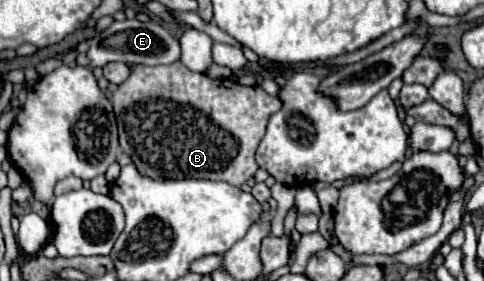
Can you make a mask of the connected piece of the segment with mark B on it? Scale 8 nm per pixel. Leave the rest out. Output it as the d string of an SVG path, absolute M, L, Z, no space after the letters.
M182 61L172 65L134 65L130 77L112 97L120 147L128 153L140 173L152 179L212 179L240 187L258 169L254 153L266 133L270 115L282 109L278 97L270 97L262 87L244 87L230 79L210 79L190 71Z

